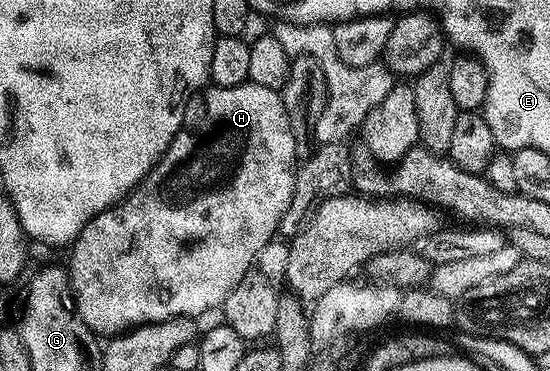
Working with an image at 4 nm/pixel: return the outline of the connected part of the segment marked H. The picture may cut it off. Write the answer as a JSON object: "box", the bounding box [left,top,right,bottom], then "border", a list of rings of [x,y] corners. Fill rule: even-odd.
{"box":[66,82,297,338],"border":[[[250,82],[228,88],[211,86],[206,92],[207,97],[203,100],[204,116],[199,129],[196,132],[179,131],[173,138],[169,150],[151,169],[151,173],[138,186],[132,188],[118,204],[91,219],[70,245],[71,264],[66,265],[69,292],[73,297],[76,316],[82,320],[86,328],[91,329],[92,333],[104,332],[104,337],[110,338],[118,336],[121,332],[129,332],[132,328],[138,328],[141,324],[156,324],[174,316],[199,318],[202,312],[211,312],[214,308],[216,311],[225,302],[233,286],[237,286],[237,282],[245,278],[245,270],[249,270],[253,258],[257,258],[257,253],[261,251],[261,246],[276,239],[280,231],[283,215],[285,210],[289,210],[289,202],[293,198],[297,167],[293,130],[283,105],[282,95],[276,89],[257,86]]]}

